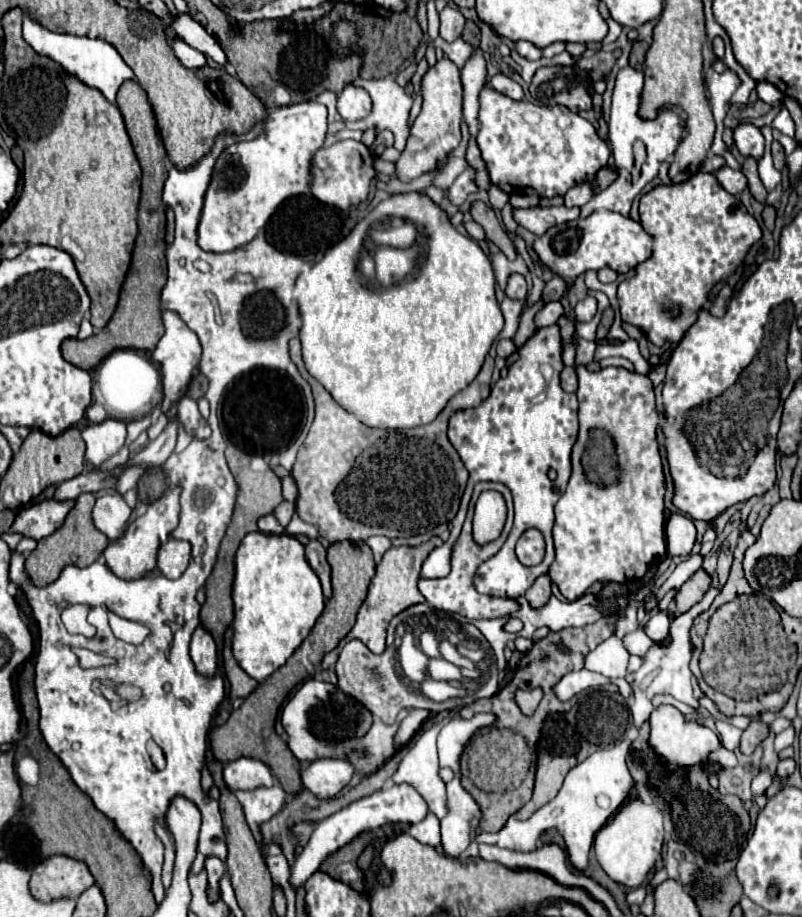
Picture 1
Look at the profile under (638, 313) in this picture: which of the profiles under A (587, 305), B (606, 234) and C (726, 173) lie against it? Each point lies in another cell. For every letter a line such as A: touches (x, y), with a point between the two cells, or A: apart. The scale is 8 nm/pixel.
A: apart
B: touches (651, 243)
C: touches (724, 187)

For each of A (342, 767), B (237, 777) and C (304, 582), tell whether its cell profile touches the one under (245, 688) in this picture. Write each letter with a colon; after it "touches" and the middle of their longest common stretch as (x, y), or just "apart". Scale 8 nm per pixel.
A: apart
B: apart
C: touches (240, 665)

